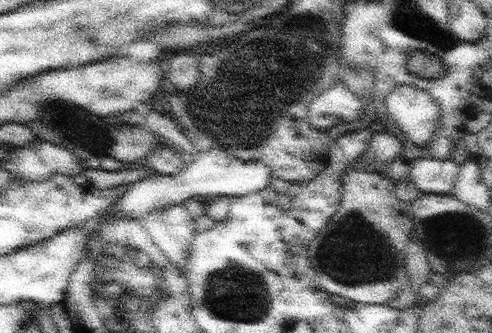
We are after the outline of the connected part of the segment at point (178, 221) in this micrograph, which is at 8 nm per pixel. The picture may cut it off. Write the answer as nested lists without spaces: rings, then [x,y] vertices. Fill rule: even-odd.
[[[170,204],[150,212],[146,216],[145,228],[172,265],[186,271],[187,254],[193,245],[196,220],[184,204]]]

